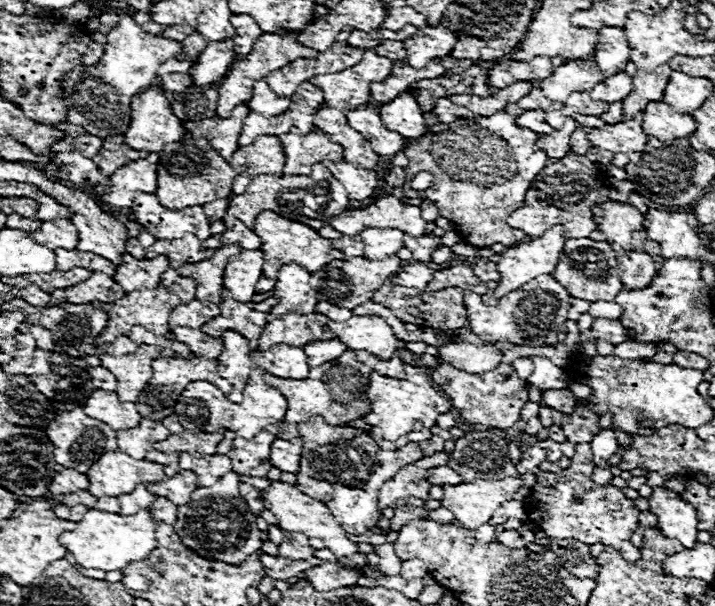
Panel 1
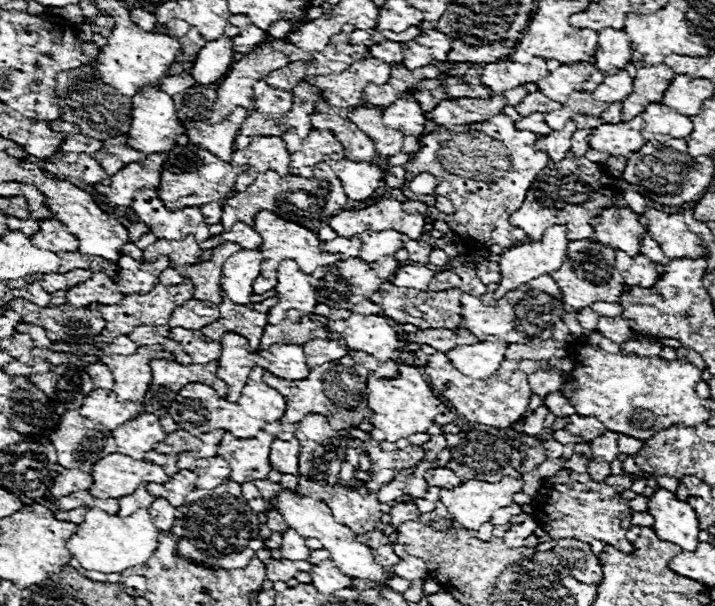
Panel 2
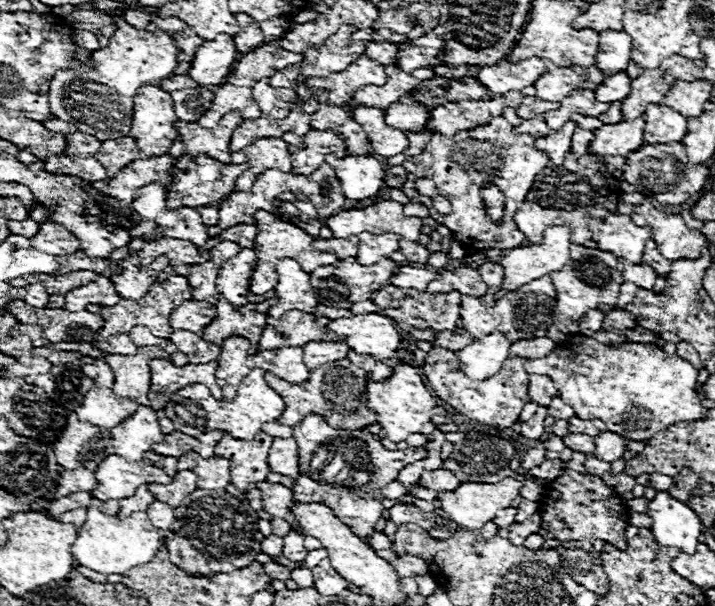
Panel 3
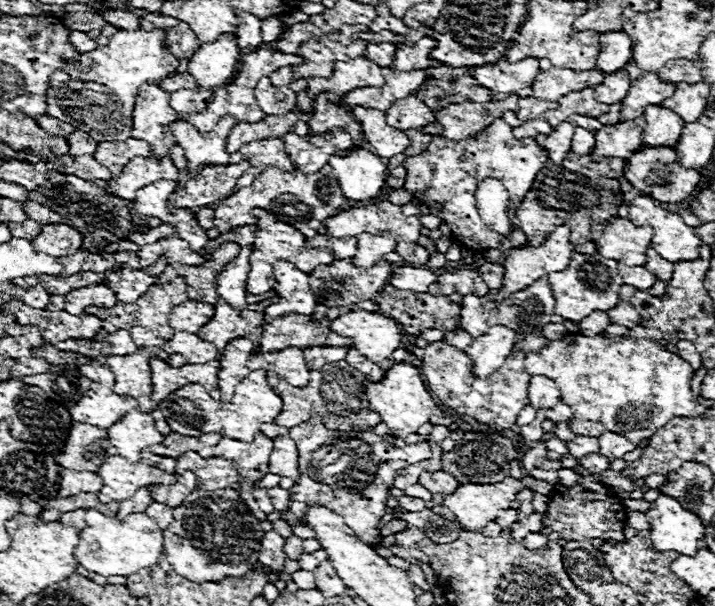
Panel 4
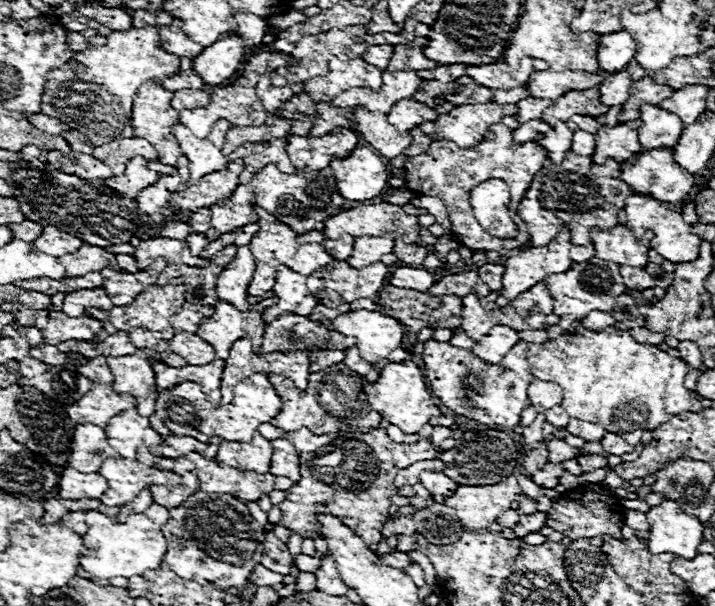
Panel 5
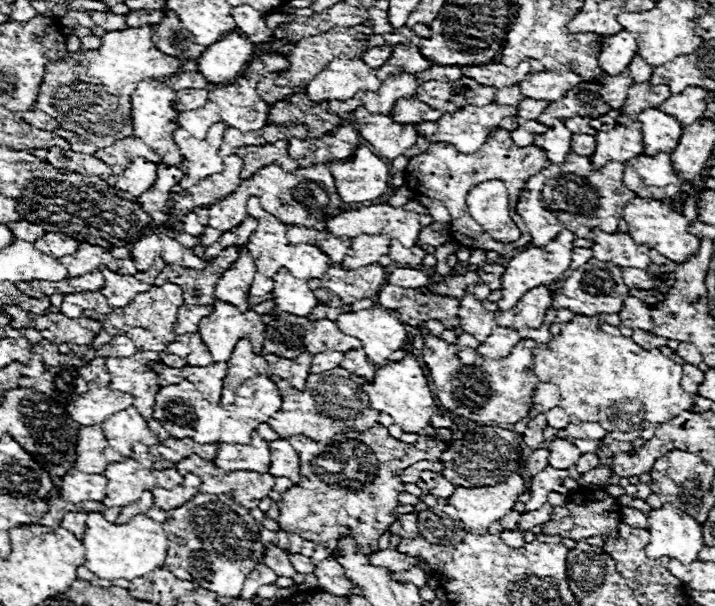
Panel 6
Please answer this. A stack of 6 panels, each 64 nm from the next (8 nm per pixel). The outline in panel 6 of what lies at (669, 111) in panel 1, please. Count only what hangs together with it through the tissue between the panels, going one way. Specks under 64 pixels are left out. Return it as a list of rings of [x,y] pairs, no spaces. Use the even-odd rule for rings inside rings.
[[[646,108],[640,112],[638,122],[642,122],[642,144],[646,156],[658,152],[670,154],[678,146],[682,126],[674,116],[668,116],[658,108]]]

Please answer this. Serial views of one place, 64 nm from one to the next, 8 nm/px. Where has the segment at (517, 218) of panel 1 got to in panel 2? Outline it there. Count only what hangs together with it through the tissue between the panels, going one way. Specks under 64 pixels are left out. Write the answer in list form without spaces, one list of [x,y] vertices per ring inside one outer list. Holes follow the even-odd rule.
[[[530,190],[526,194],[524,204],[510,216],[510,224],[514,224],[516,228],[522,228],[532,242],[540,240],[548,226],[568,224],[568,222],[574,220],[574,214],[566,208],[554,208],[554,206],[546,208],[546,206],[542,206],[544,200],[540,200],[542,196],[538,192],[540,190]]]

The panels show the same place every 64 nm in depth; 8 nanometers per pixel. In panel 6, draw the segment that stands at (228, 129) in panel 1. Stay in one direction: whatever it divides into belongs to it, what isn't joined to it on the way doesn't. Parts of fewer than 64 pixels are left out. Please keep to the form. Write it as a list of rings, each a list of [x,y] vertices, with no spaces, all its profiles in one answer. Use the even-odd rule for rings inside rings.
[[[214,124],[206,140],[196,140],[182,128],[174,130],[174,142],[180,148],[182,164],[186,166],[186,178],[178,182],[184,190],[192,188],[198,180],[222,170],[222,158],[218,156],[218,148],[222,144],[224,130],[226,124]]]

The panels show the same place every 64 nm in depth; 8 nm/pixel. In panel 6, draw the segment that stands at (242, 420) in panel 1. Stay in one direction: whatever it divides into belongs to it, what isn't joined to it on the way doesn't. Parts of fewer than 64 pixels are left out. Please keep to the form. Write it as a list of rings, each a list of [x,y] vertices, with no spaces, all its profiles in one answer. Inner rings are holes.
[[[268,376],[246,380],[236,390],[236,402],[230,406],[210,404],[202,398],[196,384],[184,380],[178,386],[160,388],[154,398],[154,414],[172,438],[192,438],[200,444],[248,444],[252,432],[260,422],[268,422],[282,408],[282,396]]]

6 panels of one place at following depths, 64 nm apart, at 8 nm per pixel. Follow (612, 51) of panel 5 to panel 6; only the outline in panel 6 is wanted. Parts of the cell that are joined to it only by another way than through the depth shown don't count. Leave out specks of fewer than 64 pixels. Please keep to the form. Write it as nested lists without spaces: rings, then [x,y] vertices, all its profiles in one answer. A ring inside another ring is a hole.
[[[618,32],[614,36],[606,36],[602,40],[602,52],[600,52],[600,66],[606,74],[622,74],[632,58],[636,56],[636,40],[628,32]]]

